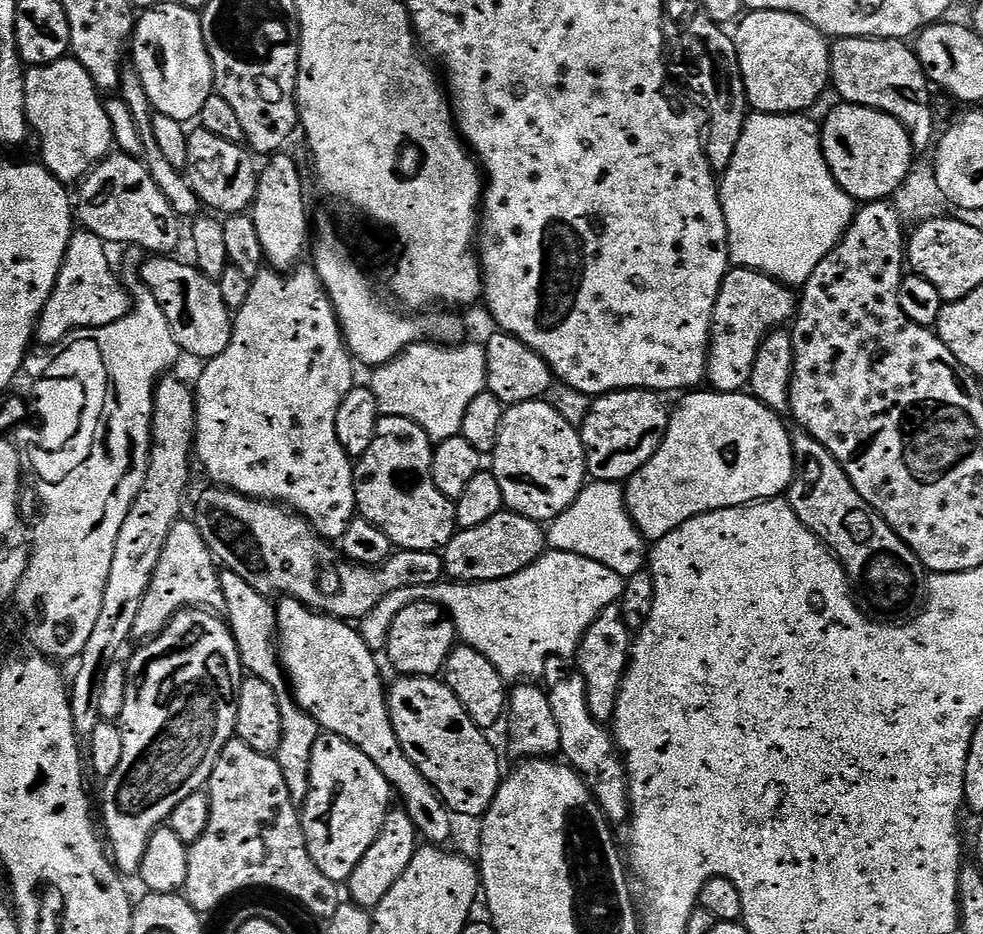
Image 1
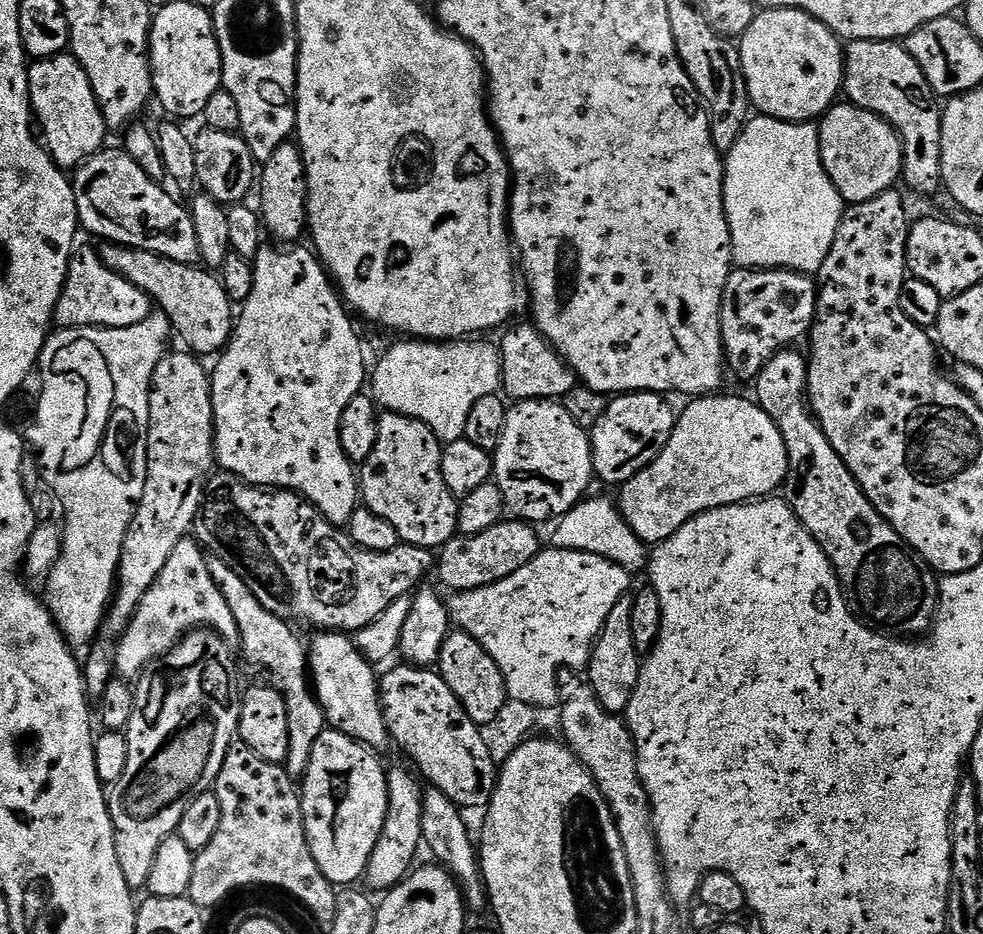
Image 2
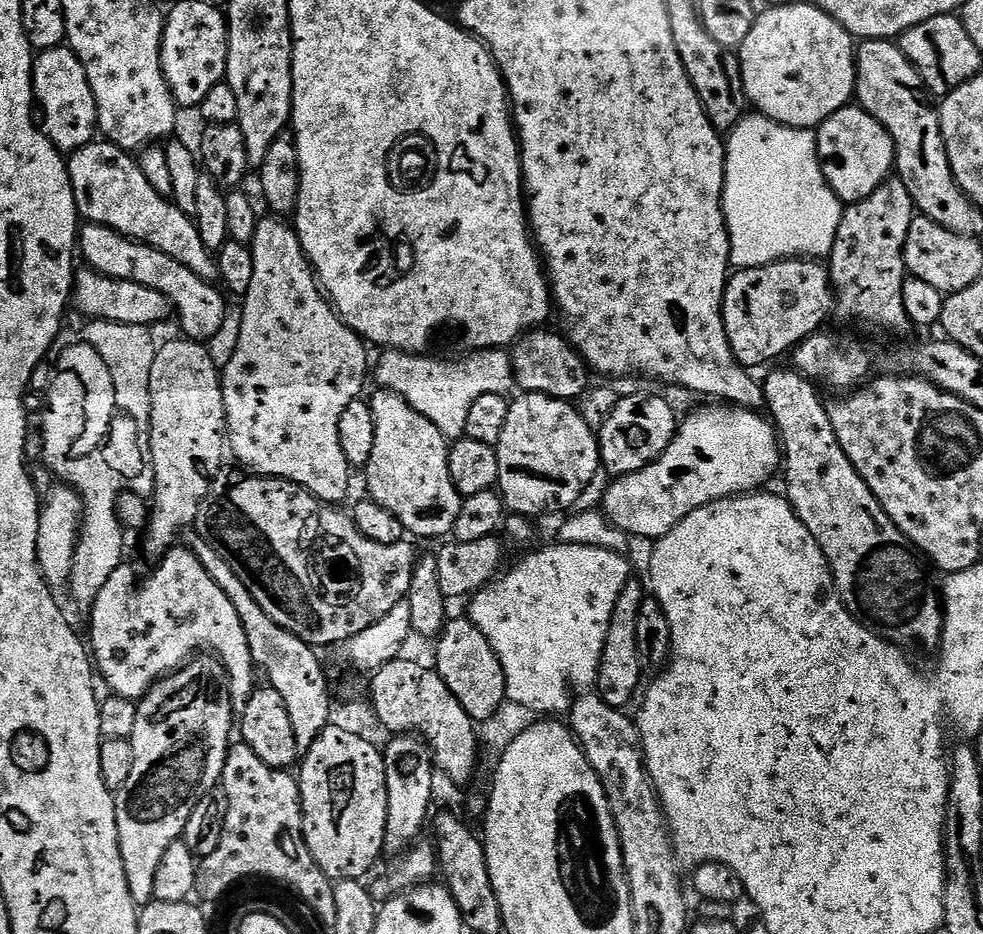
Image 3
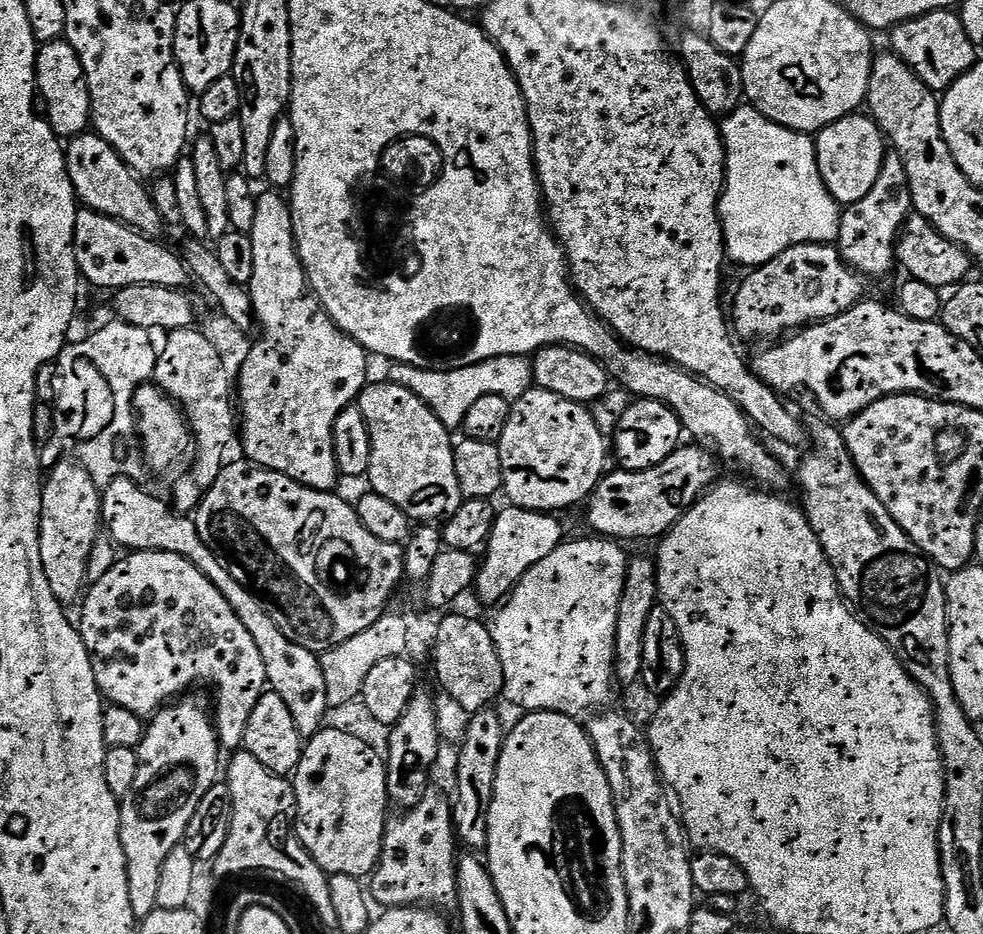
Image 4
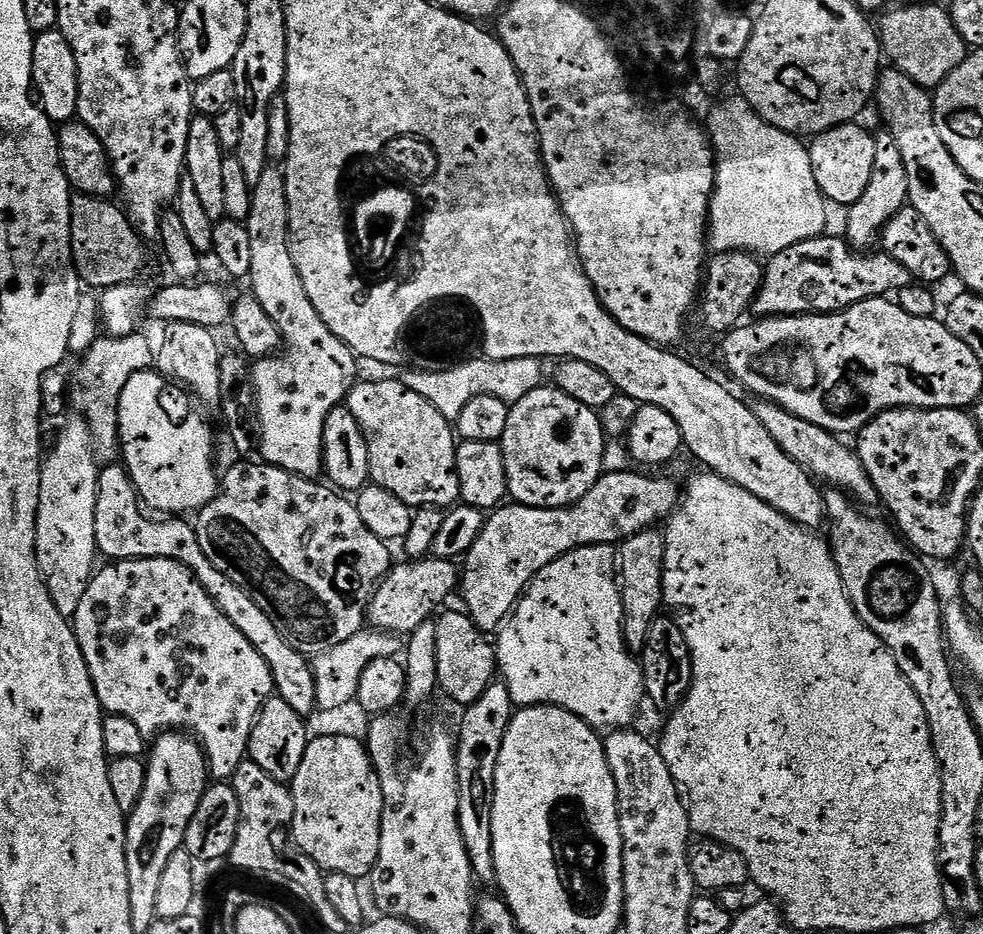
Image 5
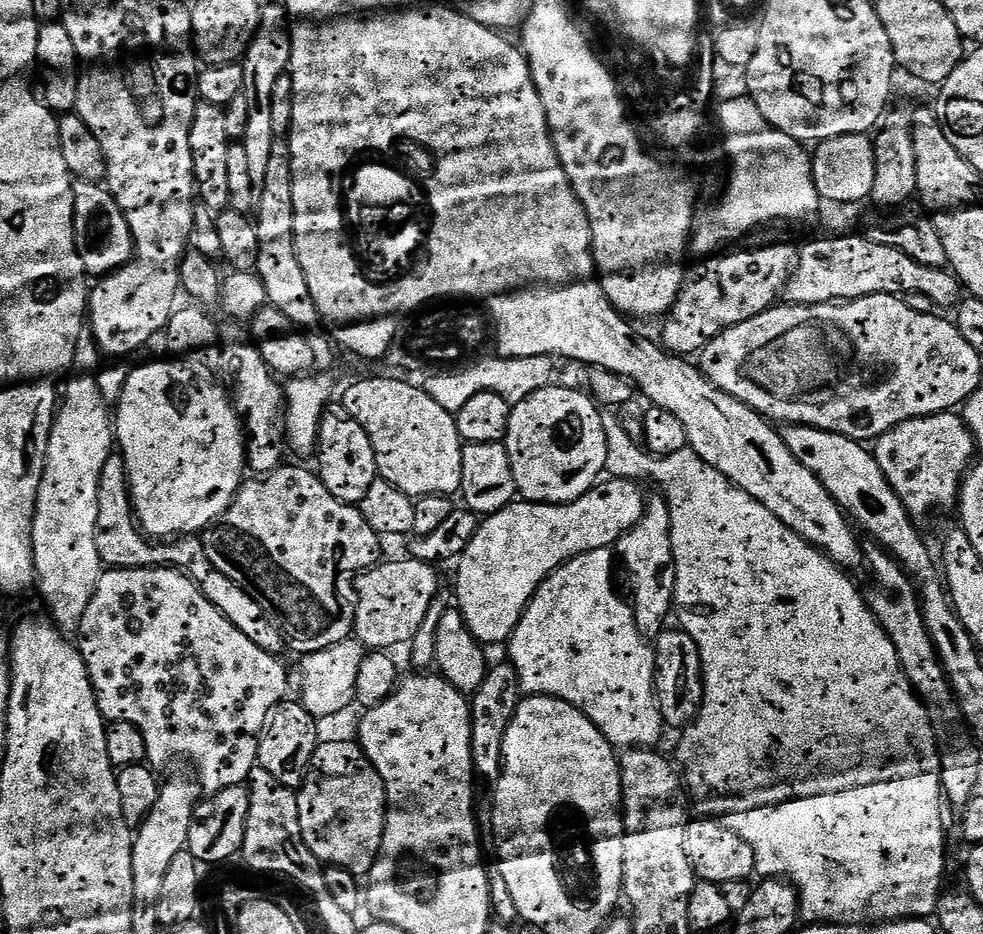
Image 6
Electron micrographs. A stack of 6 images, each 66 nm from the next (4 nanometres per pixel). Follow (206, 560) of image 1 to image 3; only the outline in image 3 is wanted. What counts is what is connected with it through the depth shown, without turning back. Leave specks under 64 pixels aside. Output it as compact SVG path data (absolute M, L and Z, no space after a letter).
M173 547L157 564L160 565L149 574L148 581L137 592L136 572L128 562L121 563L120 568L114 570L110 578L106 578L106 586L98 590L98 598L90 606L92 621L88 624L87 639L99 679L108 683L107 691L111 695L139 702L165 676L179 672L197 654L208 653L215 656L228 671L233 709L242 710L258 687L258 669L252 660L250 642L246 642L246 630L242 630L242 618L238 618L238 610L234 610L230 598L222 594L218 582L206 574L202 562L191 548Z

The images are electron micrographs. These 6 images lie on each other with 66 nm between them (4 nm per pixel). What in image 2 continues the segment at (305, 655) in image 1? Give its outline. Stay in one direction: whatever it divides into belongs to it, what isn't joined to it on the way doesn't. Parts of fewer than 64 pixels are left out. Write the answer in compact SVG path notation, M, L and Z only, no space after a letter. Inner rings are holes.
M331 630L315 633L308 648L310 683L316 701L322 706L324 719L335 731L359 740L373 750L389 746L390 737L384 721L384 710L380 704L380 685L374 664L357 648L351 635ZM428 786L424 788L424 813L422 814L422 834L425 847L432 852L441 867L447 869L457 880L464 895L465 905L472 911L487 907L487 888L480 873L479 851L474 841L474 832L464 821L465 813L450 800L442 790Z

